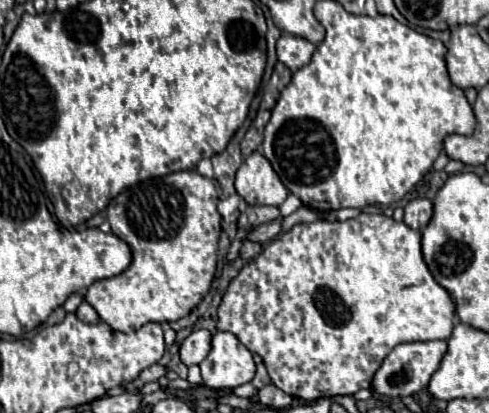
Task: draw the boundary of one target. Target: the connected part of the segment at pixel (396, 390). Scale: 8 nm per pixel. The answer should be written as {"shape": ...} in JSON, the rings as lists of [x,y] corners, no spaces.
{"shape":[[[423,341],[423,343],[401,343],[383,361],[381,369],[375,373],[373,389],[387,397],[407,397],[429,385],[431,375],[439,369],[443,355],[447,353],[447,341]]]}

